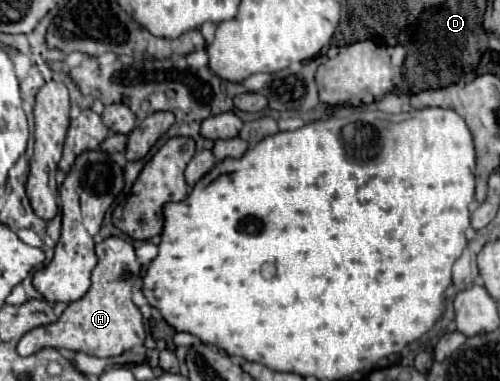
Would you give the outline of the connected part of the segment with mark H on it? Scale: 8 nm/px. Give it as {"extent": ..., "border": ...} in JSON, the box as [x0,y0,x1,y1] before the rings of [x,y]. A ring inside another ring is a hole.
{"extent":[17,236,145,358],"border":[[[111,236],[99,242],[95,250],[99,264],[93,270],[93,284],[89,292],[81,300],[71,302],[55,324],[39,326],[27,332],[17,346],[21,356],[31,356],[41,348],[57,348],[85,352],[97,358],[115,358],[145,342],[143,316],[141,310],[133,304],[133,288],[141,286],[143,280],[143,266],[135,256],[135,248],[127,240]]]}

